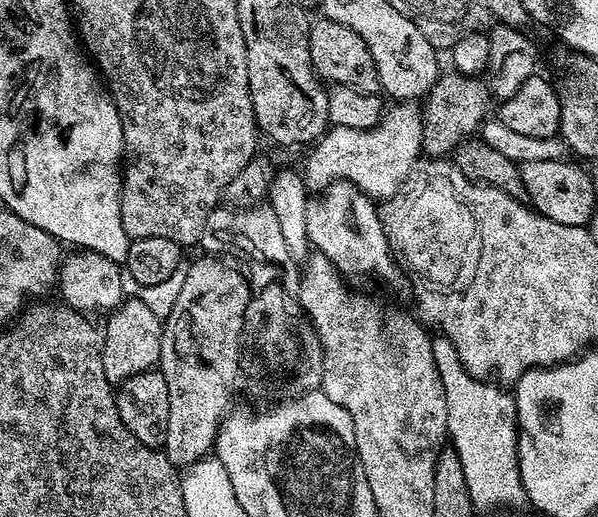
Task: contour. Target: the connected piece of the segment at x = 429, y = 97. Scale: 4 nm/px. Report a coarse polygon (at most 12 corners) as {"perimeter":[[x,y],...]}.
{"perimeter":[[455,69],[420,107],[422,149],[449,156],[487,118],[490,88]]}

